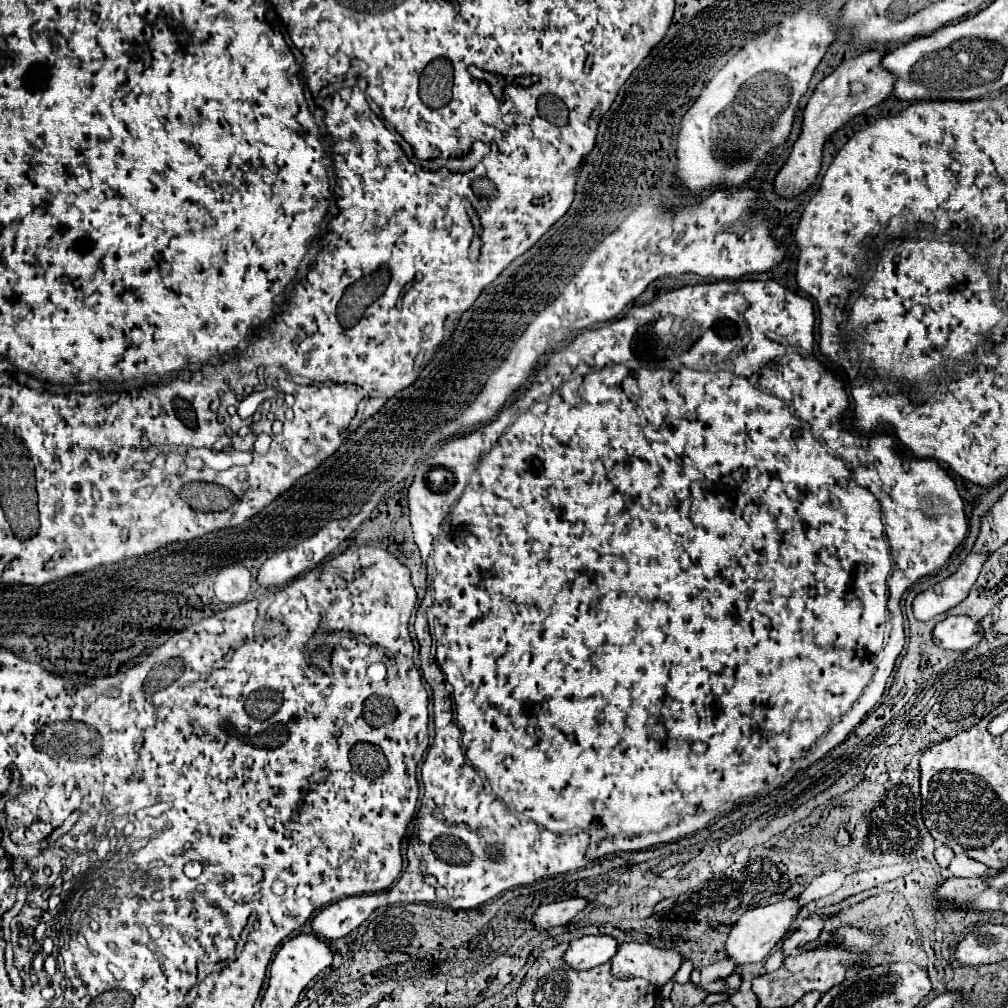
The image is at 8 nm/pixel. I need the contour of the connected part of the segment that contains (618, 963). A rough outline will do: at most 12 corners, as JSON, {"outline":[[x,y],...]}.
{"outline":[[620,944],[616,978],[646,978],[664,986],[682,954],[652,944]]}

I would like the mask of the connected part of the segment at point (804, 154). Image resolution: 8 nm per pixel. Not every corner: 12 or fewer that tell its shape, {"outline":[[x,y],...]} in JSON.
{"outline":[[888,50],[844,60],[810,96],[774,188],[792,198],[816,178],[822,146],[892,94]]}

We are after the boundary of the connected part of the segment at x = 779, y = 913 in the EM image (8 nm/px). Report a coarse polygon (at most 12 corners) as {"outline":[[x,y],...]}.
{"outline":[[798,900],[748,910],[732,926],[726,956],[764,960],[790,932]]}

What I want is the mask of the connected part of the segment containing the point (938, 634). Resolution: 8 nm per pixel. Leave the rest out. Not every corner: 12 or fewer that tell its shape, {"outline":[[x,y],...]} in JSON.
{"outline":[[948,616],[934,628],[934,642],[970,650],[984,630],[968,616]]}

